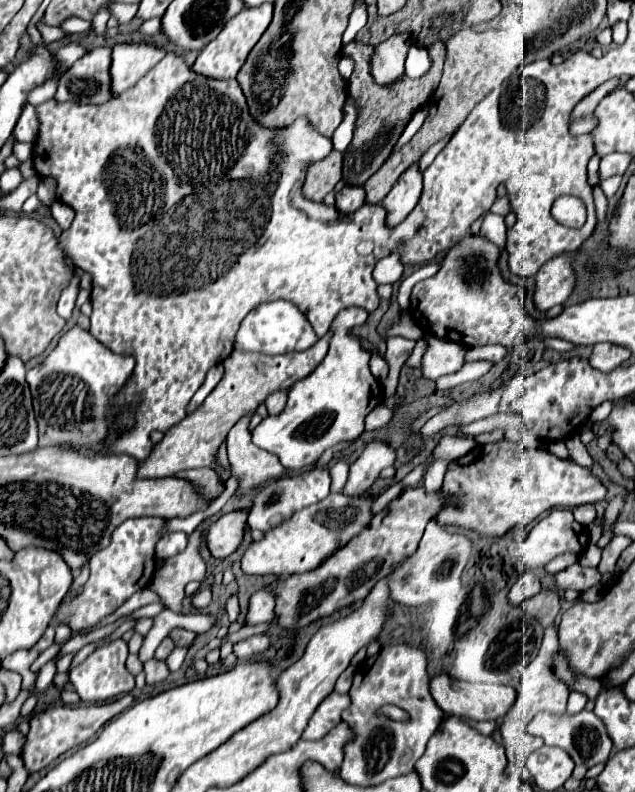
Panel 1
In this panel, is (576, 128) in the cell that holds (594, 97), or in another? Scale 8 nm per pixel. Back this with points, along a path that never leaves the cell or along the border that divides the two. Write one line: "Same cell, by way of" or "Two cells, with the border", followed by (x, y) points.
Two cells, with the border (570, 123), (575, 121), (575, 119), (581, 119), (581, 117), (585, 117), (585, 115), (591, 115), (591, 113), (594, 113)

